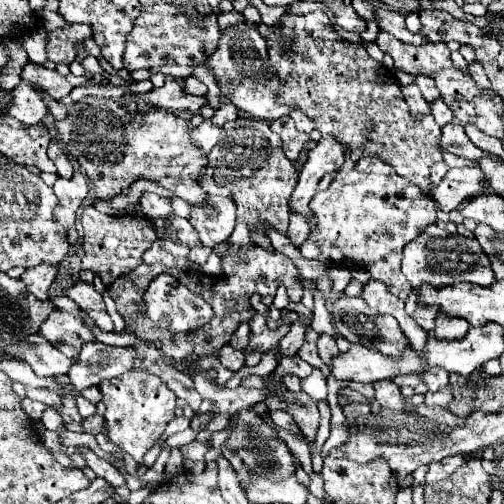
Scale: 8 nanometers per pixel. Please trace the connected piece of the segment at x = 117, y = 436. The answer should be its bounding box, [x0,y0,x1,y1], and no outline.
[101,370,177,464]

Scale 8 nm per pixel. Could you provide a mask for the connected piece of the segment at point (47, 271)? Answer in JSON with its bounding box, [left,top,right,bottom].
[21,264,59,300]

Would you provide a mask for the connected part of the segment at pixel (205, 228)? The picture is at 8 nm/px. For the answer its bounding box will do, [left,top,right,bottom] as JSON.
[188,196,235,248]

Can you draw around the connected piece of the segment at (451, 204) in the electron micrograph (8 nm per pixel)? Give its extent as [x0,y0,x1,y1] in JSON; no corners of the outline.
[431,166,485,212]

